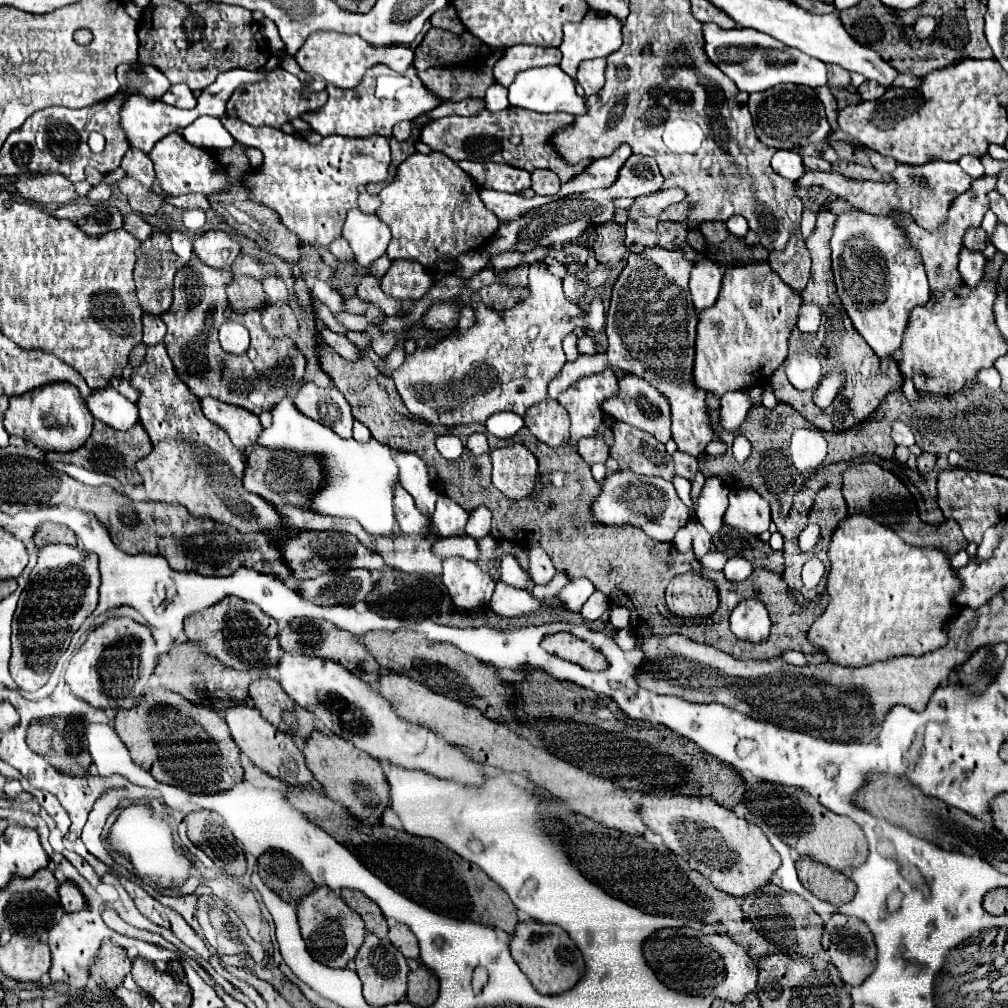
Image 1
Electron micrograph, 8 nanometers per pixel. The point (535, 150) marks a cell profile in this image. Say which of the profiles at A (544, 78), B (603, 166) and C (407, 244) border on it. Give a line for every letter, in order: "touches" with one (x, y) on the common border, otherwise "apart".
A: touches (542, 112)
B: touches (578, 174)
C: touches (446, 155)

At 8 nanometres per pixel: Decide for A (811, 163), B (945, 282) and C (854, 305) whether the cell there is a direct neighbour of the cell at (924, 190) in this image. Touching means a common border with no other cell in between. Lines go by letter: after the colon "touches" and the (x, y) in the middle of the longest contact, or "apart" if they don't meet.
A: touches (819, 170)
B: touches (946, 217)
C: touches (875, 214)

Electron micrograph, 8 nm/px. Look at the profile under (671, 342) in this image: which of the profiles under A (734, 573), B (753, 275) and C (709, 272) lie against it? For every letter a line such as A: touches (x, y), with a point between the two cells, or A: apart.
A: apart
B: touches (694, 358)
C: touches (689, 290)

